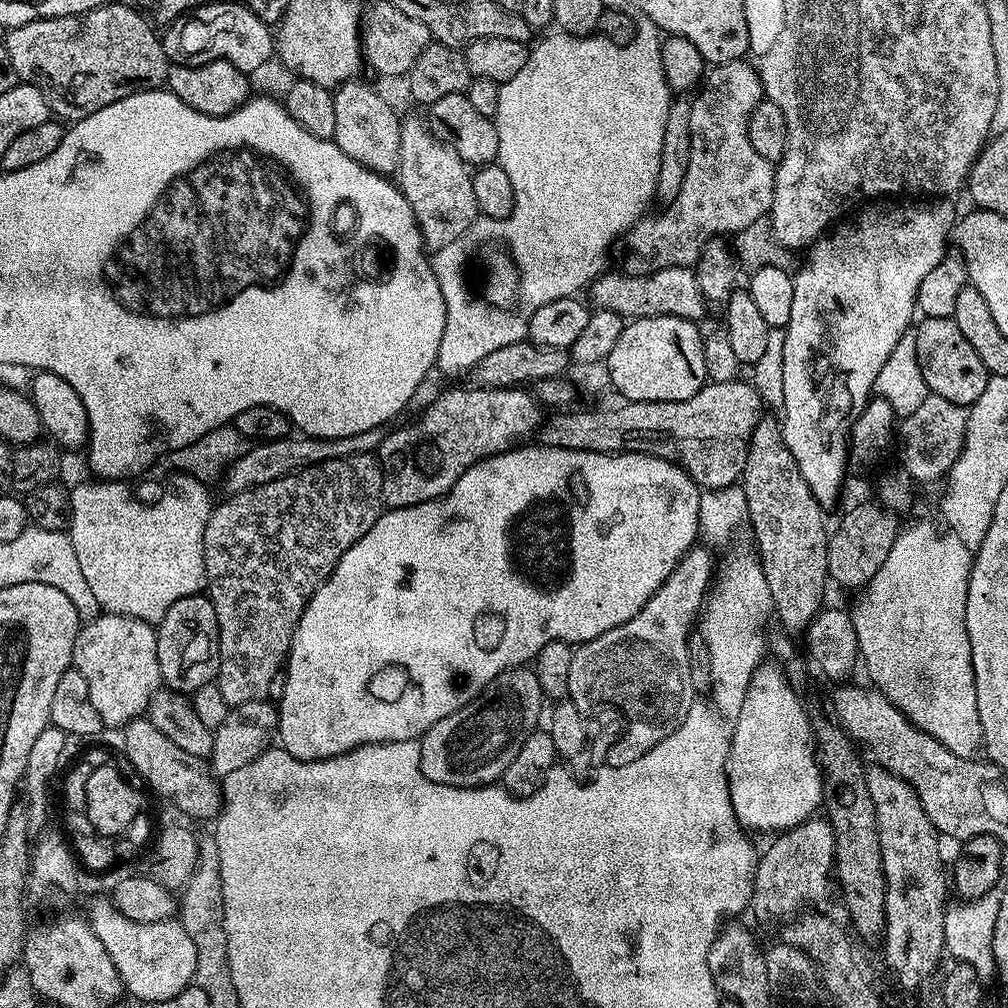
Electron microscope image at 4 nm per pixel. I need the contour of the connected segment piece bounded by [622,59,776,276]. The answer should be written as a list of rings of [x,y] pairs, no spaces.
[[[747,59],[713,64],[707,69],[696,94],[696,100],[691,101],[690,162],[686,166],[682,190],[678,190],[678,198],[663,209],[661,216],[645,215],[644,219],[639,220],[626,234],[628,245],[624,248],[622,268],[630,276],[695,265],[706,242],[728,238],[746,230],[751,223],[767,217],[772,211],[776,169],[773,161],[762,158],[762,154],[758,154],[754,146],[750,146],[748,137],[750,114],[754,114],[760,101],[765,99],[764,87],[760,85],[760,76],[755,67]]]

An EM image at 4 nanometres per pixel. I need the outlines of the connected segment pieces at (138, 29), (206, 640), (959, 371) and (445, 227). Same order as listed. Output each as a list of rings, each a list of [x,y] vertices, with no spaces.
[[[105,2],[100,8],[95,8],[89,12],[82,14],[74,14],[73,16],[55,16],[54,18],[46,18],[45,20],[35,20],[29,24],[23,24],[21,28],[9,28],[3,37],[2,43],[6,46],[6,50],[10,54],[10,62],[14,64],[14,70],[19,74],[21,81],[25,84],[36,84],[44,92],[44,97],[48,103],[51,115],[59,118],[64,122],[75,122],[86,118],[90,114],[94,114],[94,110],[102,110],[102,106],[110,106],[110,102],[118,102],[122,98],[126,98],[135,92],[147,92],[156,90],[167,81],[168,69],[170,61],[164,53],[164,46],[158,32],[155,32],[142,17],[141,13],[135,7],[131,8],[128,4],[112,4]]]
[[[197,594],[178,598],[155,625],[158,646],[158,670],[161,681],[174,692],[191,694],[213,683],[220,665],[218,618],[207,595]]]
[[[923,317],[915,325],[916,345],[918,346],[918,366],[922,366],[922,378],[926,378],[929,393],[941,395],[952,404],[970,406],[978,398],[982,398],[982,390],[986,390],[989,373],[982,366],[982,358],[978,358],[974,346],[966,342],[962,330],[958,330],[952,317]]]
[[[412,116],[400,125],[400,149],[394,176],[400,193],[406,202],[410,202],[410,210],[414,210],[414,218],[429,249],[450,246],[454,238],[462,238],[462,234],[466,234],[468,227],[478,219],[469,165],[449,144],[432,133],[421,117],[419,120]]]

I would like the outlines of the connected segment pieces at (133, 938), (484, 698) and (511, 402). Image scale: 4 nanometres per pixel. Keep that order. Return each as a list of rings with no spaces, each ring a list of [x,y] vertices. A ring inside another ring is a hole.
[[[108,898],[94,901],[86,911],[86,919],[94,934],[102,938],[102,946],[106,946],[106,954],[110,954],[121,978],[126,982],[144,980],[142,1000],[145,1005],[174,998],[174,994],[193,983],[198,966],[198,950],[194,950],[194,941],[190,934],[186,934],[179,919],[130,922],[130,918],[117,910]]]
[[[531,667],[508,668],[498,678],[494,678],[491,686],[483,693],[471,700],[462,710],[454,710],[442,722],[434,722],[430,730],[426,730],[420,737],[420,769],[430,782],[438,782],[455,788],[478,788],[491,785],[503,777],[506,766],[514,762],[514,754],[522,750],[522,742],[526,742],[528,735],[537,731],[540,720],[540,707],[546,704],[546,697],[542,686],[538,682],[535,671]]]
[[[467,387],[446,389],[413,424],[404,424],[385,435],[378,449],[378,459],[382,474],[383,503],[388,508],[414,506],[446,495],[468,467],[477,464],[485,456],[507,452],[509,448],[527,441],[524,440],[527,436],[535,437],[546,419],[545,409],[527,387]]]

